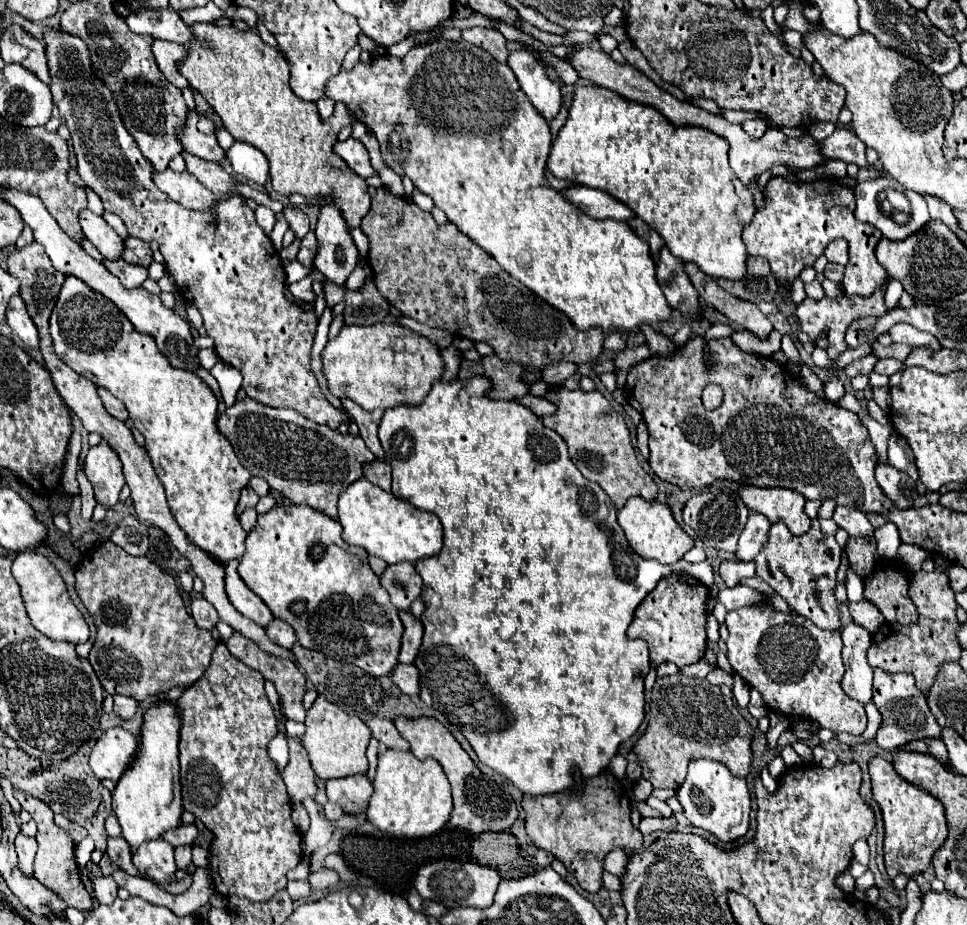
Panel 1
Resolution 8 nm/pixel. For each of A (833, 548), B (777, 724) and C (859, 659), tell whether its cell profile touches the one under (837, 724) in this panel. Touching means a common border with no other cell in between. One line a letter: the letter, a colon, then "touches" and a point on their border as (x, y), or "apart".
A: touches (813, 623)
B: touches (781, 713)
C: touches (844, 672)

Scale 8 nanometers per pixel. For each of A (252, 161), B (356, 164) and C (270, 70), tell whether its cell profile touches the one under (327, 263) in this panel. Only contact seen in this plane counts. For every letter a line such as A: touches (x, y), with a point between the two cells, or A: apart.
A: apart
B: apart
C: touches (341, 214)

